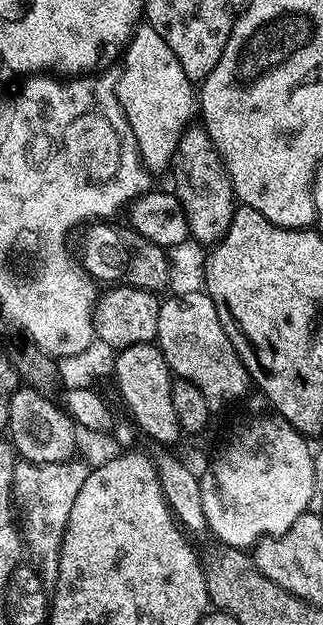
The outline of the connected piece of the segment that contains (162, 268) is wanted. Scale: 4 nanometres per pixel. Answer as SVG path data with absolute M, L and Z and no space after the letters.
M97 221L88 228L90 231L85 235L85 248L79 251L86 273L102 284L105 282L105 285L138 287L154 293L161 293L165 286L168 288L173 277L168 250L155 245L155 241L143 237L132 226L112 227L113 225L109 221Z

